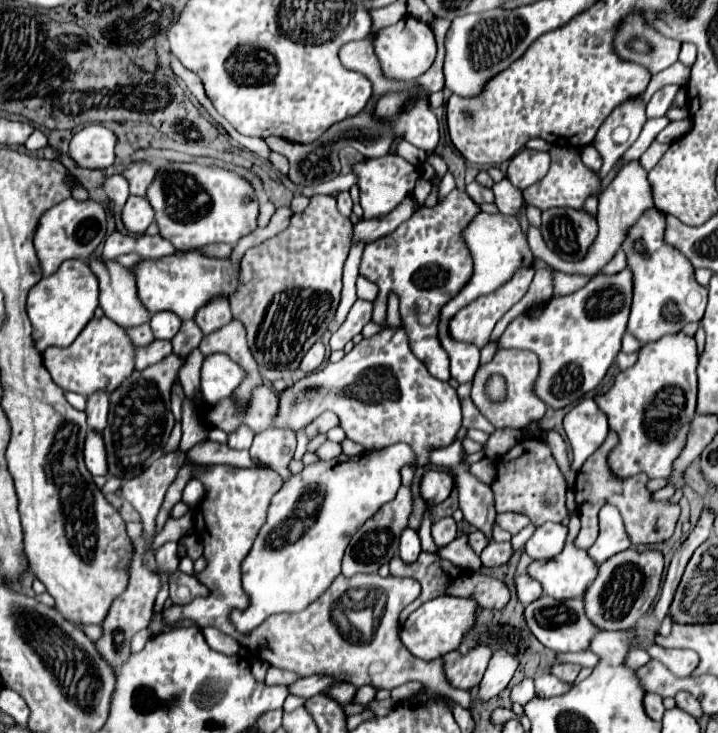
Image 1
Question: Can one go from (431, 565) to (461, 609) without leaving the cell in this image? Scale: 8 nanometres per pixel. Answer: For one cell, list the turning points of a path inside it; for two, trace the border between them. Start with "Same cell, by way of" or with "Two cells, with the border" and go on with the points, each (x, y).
Two cells, with the border (401, 624), (419, 606), (444, 595), (458, 596), (466, 599), (473, 598), (479, 609)

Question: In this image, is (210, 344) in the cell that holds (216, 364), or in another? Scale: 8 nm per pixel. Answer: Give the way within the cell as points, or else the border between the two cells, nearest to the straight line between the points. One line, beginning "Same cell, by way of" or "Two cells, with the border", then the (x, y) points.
Two cells, with the border (206, 357), (211, 356), (211, 354), (226, 354), (226, 357), (231, 358), (233, 362), (244, 367), (244, 369)

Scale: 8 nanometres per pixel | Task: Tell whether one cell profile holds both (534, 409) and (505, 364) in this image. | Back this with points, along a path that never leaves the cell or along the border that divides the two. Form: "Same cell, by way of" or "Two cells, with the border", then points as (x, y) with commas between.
Same cell, by way of (536, 404)

